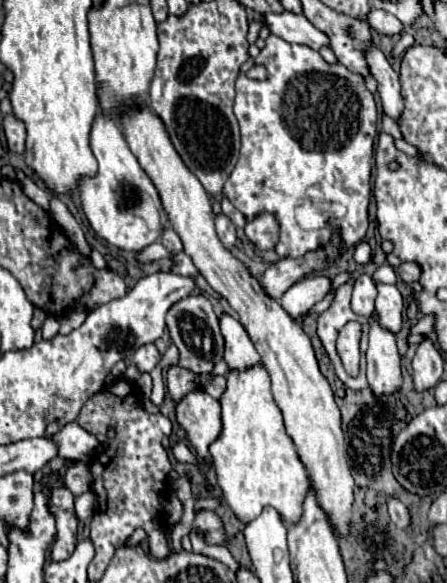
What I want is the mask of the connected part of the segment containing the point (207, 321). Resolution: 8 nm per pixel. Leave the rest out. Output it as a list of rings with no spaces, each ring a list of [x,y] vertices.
[[[190,295],[178,301],[176,305],[172,305],[166,315],[166,325],[170,329],[170,337],[174,345],[180,351],[180,357],[178,357],[180,367],[200,375],[200,373],[210,373],[214,369],[214,363],[220,363],[224,359],[224,341],[222,341],[218,317],[204,295],[198,295],[198,297]]]

